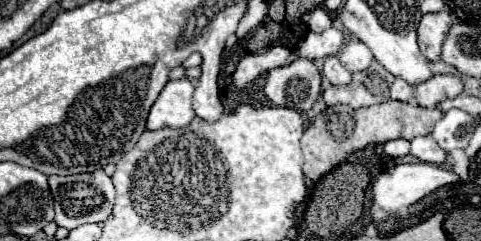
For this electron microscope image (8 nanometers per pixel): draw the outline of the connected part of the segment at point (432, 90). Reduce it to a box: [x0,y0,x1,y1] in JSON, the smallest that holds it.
[414,73,462,107]

